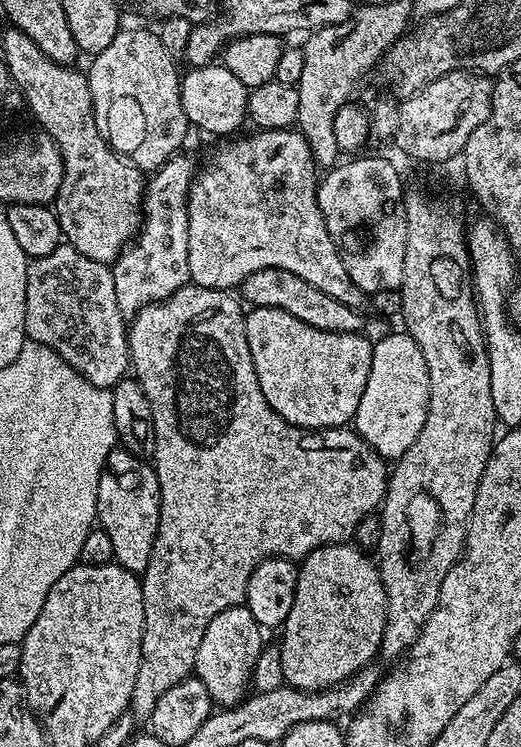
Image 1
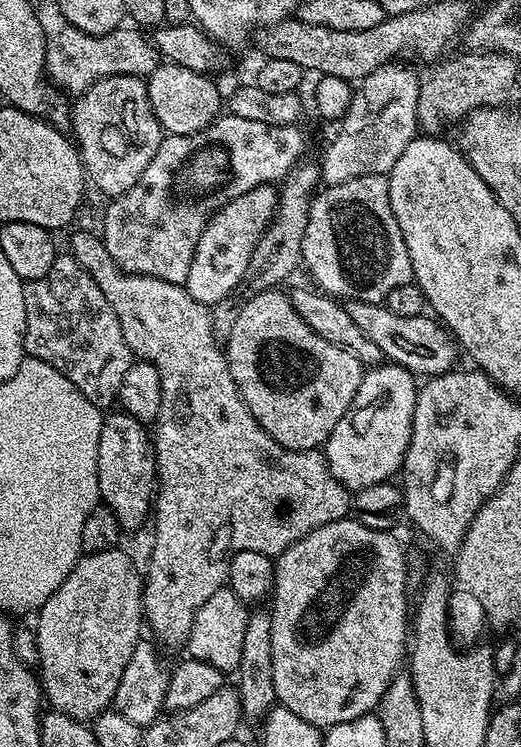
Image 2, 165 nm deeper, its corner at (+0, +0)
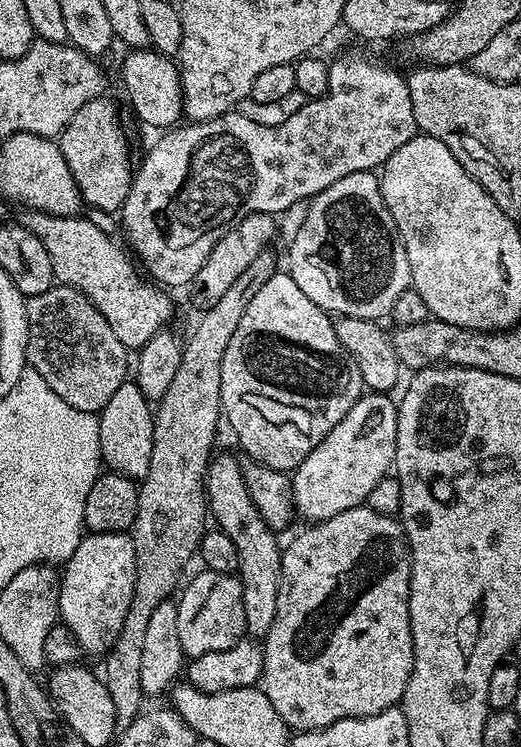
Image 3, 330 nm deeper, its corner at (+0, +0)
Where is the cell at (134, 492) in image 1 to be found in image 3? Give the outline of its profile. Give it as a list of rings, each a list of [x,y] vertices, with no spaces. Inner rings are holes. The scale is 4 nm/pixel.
[[[125,382],[114,390],[110,402],[98,414],[100,422],[100,454],[103,463],[113,472],[129,476],[134,481],[144,479],[146,470],[150,470],[150,450],[154,434],[154,408],[134,382]]]

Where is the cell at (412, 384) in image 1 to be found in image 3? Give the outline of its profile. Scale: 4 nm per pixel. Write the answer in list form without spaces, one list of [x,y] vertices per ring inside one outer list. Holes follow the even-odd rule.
[[[374,391],[361,395],[360,400],[354,402],[350,414],[346,414],[346,418],[342,418],[342,422],[338,422],[338,426],[334,426],[334,430],[330,430],[323,442],[304,459],[299,473],[298,496],[308,500],[304,508],[308,511],[309,521],[329,520],[340,512],[361,507],[370,490],[374,490],[374,482],[389,475],[396,459],[398,426],[398,404],[392,398]]]

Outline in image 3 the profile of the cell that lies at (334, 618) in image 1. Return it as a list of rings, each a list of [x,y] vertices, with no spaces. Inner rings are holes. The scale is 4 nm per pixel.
[[[366,506],[340,512],[329,520],[313,523],[301,536],[293,538],[283,549],[280,557],[280,589],[278,590],[278,614],[274,614],[274,626],[270,626],[262,640],[264,670],[262,690],[270,698],[270,706],[278,710],[284,723],[292,730],[328,728],[334,722],[353,716],[373,716],[387,708],[399,705],[404,699],[408,679],[412,677],[412,660],[416,655],[412,649],[412,623],[410,622],[410,578],[412,577],[412,552],[404,536],[399,519],[374,514]]]

